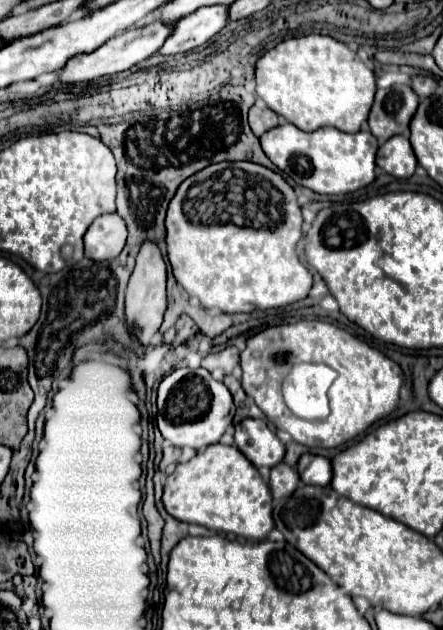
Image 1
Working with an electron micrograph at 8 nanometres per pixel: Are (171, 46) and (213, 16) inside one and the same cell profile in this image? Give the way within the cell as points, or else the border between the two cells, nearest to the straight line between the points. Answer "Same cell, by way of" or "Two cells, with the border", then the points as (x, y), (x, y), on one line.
Same cell, by way of (202, 17)

